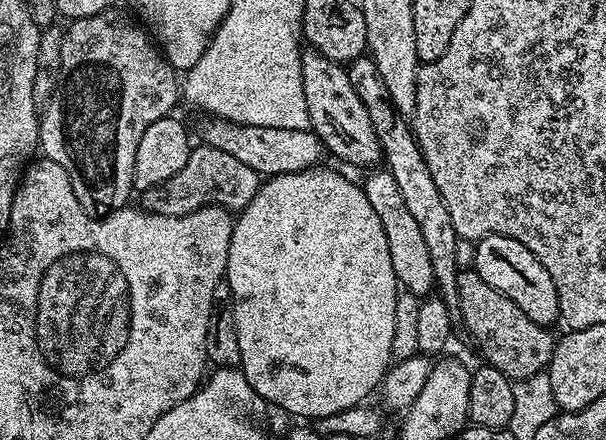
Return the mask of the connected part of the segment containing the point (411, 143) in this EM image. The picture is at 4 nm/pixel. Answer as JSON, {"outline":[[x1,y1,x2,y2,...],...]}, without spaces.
{"outline":[[368,54,360,55,348,64,347,70,355,93,359,93,359,101,363,101,363,109,367,109,367,114,371,117,371,125,375,125,375,133,379,133,384,166,391,173,391,177,395,177,395,185,399,185,399,193,403,193,403,201,408,211,414,215,415,221,419,221,419,229,431,256,431,269,435,269,435,287,439,297,449,308,456,308,459,240,455,225,451,225,447,205,443,205,443,197,439,197,435,177,431,177,431,169,423,157,421,146,417,144,417,137,413,134,406,116,400,115,395,109,391,93,387,93,387,84,379,74,379,65,375,65,372,57]]}

